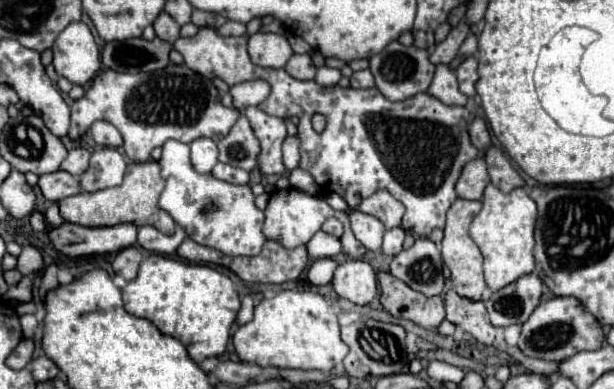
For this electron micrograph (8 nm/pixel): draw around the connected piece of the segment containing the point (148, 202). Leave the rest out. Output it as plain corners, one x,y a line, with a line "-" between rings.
156,161
144,163
130,163
124,183
118,187
102,189
96,193
78,193
72,197
62,199
62,217
64,221
84,225
84,227
112,227
120,223
134,223
134,225
152,225
162,233
174,233
174,219
158,207
158,197
166,185
166,179
160,175
160,165

